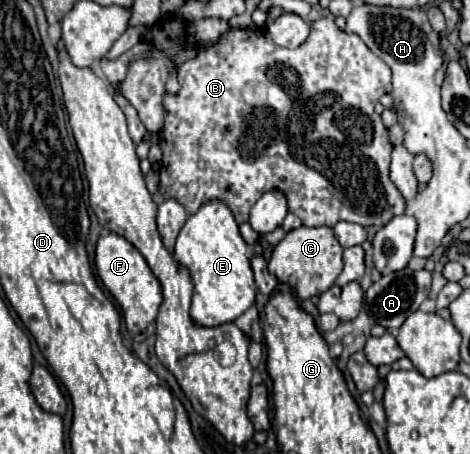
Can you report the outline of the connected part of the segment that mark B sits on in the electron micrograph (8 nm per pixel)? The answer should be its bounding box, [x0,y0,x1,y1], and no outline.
[159,18,405,226]

